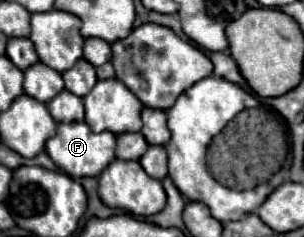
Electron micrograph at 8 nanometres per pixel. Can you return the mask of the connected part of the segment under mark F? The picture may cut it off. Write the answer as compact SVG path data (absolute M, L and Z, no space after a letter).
M70 122L70 124L58 124L56 136L52 136L46 142L46 152L52 158L52 162L64 170L72 178L84 178L84 176L98 176L108 162L116 160L116 136L112 132L92 132L86 122Z

